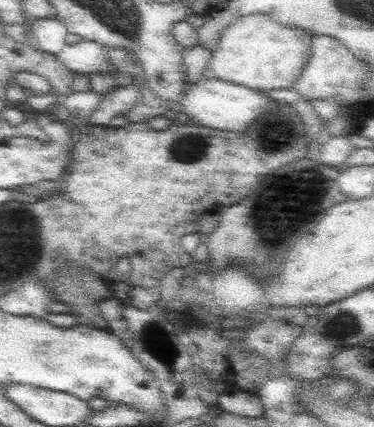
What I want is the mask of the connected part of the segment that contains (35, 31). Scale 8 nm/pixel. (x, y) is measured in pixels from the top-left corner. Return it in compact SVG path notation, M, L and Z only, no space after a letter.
M42 18L30 23L30 37L34 37L37 42L38 49L57 54L66 47L67 39L66 24L56 18Z

